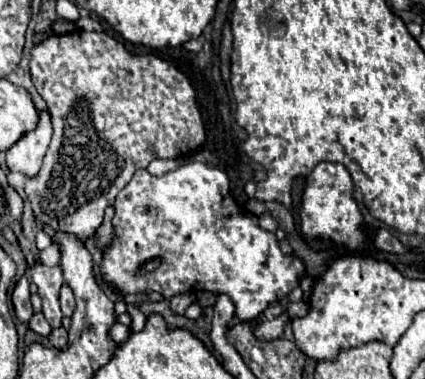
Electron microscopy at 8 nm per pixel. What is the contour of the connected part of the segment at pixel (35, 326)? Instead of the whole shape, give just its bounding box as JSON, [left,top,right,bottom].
[29,312,51,338]

